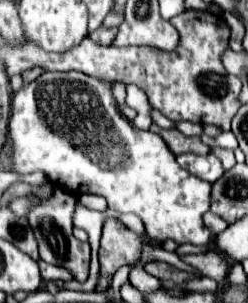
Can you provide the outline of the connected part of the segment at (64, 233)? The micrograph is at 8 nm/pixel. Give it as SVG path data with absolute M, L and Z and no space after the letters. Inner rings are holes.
M53 185L53 191L47 199L41 199L39 195L29 195L31 199L31 209L27 215L27 223L35 233L35 239L39 243L39 255L43 261L67 267L77 281L87 281L89 275L89 257L91 257L91 247L89 243L83 243L73 237L73 213L77 205L77 197L61 185Z

